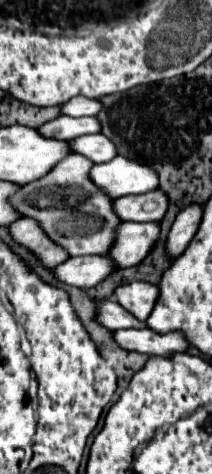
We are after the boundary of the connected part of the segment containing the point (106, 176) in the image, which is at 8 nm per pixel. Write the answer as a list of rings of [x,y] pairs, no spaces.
[[[116,156],[104,164],[96,164],[90,168],[88,178],[112,200],[158,188],[158,174],[150,166],[142,166],[122,156]]]

